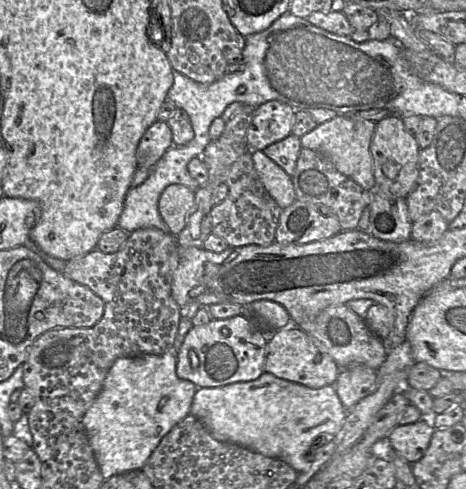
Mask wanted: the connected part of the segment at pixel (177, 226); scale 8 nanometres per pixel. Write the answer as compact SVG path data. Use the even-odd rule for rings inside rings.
M171 184L161 193L158 209L171 234L177 236L186 226L195 203L195 193L182 184Z

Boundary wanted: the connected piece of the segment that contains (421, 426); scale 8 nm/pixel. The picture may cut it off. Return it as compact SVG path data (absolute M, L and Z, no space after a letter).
M430 418L395 426L388 434L389 447L408 463L414 464L426 453L435 431Z

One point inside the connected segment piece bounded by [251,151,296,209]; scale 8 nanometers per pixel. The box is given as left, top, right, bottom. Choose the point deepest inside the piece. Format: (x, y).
(278, 184)

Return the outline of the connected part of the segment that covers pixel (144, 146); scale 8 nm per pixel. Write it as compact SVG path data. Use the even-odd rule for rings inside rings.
M155 121L145 131L137 147L138 168L153 168L172 146L172 132L167 122Z

